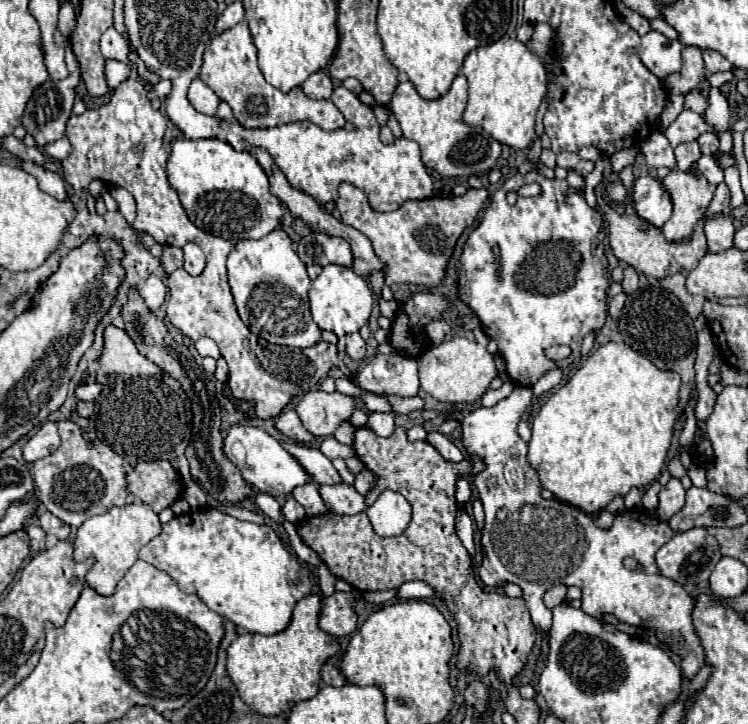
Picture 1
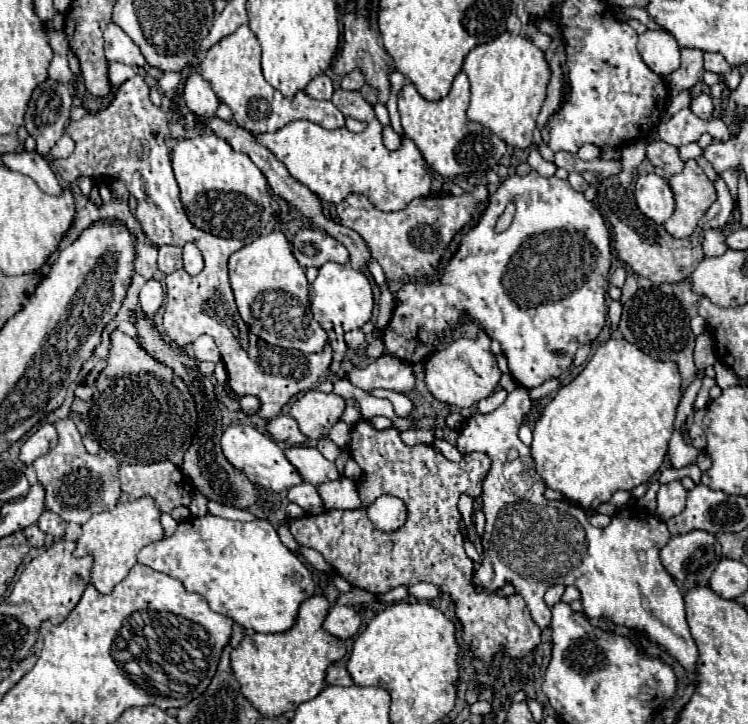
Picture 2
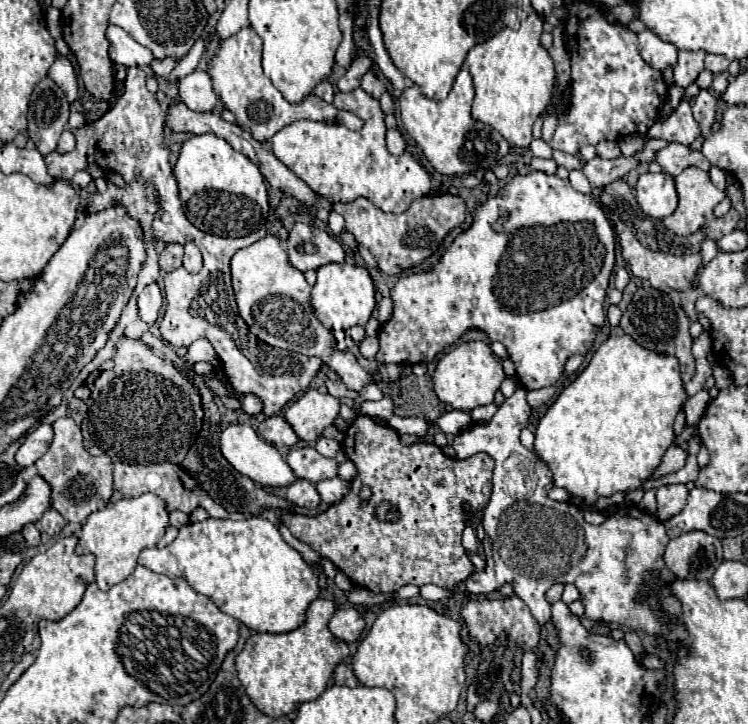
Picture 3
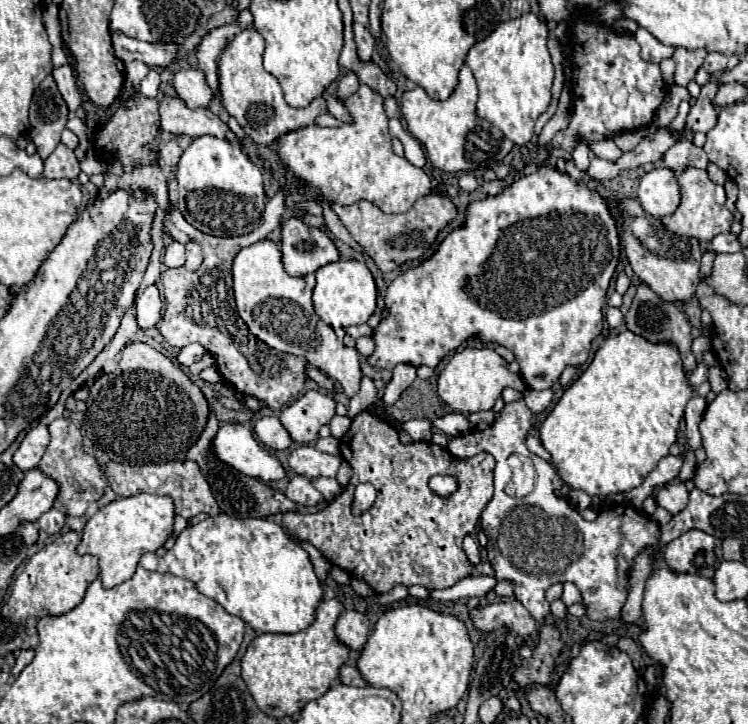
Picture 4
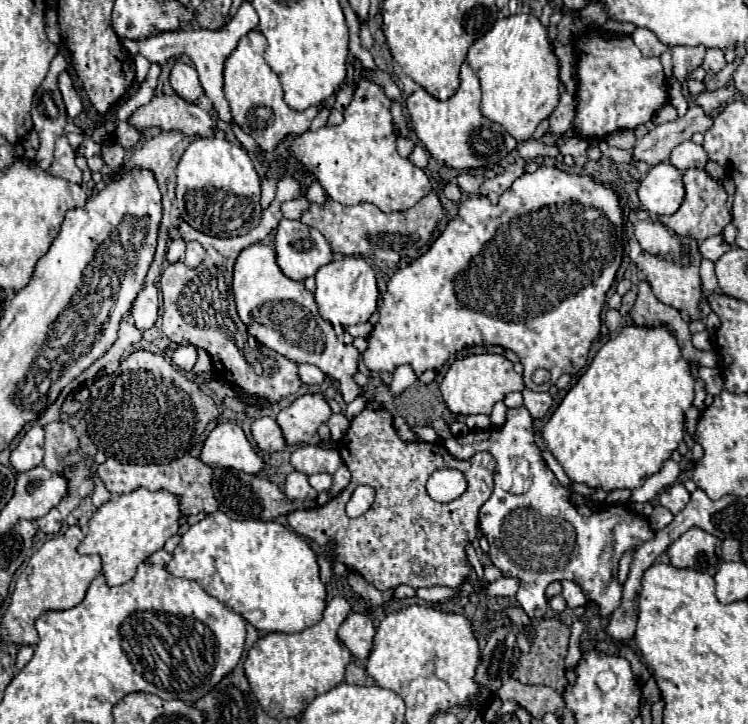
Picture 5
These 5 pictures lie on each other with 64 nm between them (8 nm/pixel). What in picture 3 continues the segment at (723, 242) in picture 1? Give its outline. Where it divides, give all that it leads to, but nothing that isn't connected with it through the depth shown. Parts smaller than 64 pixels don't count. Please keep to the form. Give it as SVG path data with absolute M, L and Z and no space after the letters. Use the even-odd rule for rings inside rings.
M704 240L704 244L702 244L702 250L700 250L700 254L702 254L702 264L706 266L706 262L710 262L716 254L718 254L718 248L716 248L716 242L714 240Z

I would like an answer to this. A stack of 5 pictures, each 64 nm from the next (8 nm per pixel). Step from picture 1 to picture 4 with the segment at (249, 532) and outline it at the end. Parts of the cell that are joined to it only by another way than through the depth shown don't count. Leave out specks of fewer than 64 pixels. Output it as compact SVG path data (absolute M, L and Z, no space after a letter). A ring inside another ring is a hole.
M226 514L206 518L184 528L164 558L148 552L140 558L140 566L192 580L204 596L216 600L228 614L242 618L256 634L294 634L308 628L322 600L322 586L308 552L294 544L282 526L266 518L238 520Z

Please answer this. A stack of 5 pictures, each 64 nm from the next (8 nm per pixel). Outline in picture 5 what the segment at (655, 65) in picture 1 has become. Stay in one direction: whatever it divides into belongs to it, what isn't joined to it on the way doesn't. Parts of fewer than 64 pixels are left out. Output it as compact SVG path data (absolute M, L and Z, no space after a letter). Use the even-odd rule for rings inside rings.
M636 28L632 32L632 40L634 44L640 48L640 52L644 56L660 56L664 50L668 50L666 44L662 44L654 32L650 32L648 28Z

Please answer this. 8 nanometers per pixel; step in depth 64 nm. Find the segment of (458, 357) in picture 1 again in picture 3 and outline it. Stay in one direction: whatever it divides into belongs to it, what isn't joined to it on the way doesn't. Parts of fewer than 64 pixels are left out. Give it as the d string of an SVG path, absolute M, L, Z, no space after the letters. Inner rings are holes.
M466 342L454 346L438 360L432 376L434 392L438 398L456 410L474 410L478 406L492 404L494 394L500 390L500 384L504 380L506 374L502 370L502 360L484 342Z

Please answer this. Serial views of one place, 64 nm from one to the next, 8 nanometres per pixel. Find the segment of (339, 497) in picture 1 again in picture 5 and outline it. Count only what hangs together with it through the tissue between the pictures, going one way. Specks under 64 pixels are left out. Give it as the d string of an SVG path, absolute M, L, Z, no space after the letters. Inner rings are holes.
M312 474L312 476L308 476L308 480L310 480L310 486L312 486L316 492L324 492L324 490L328 490L330 484L332 484L332 476L330 476L330 474Z

